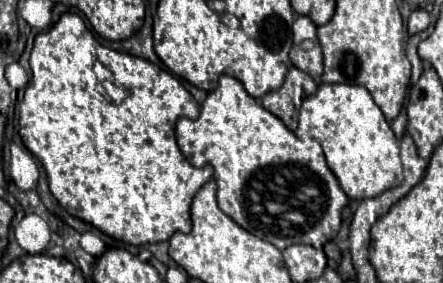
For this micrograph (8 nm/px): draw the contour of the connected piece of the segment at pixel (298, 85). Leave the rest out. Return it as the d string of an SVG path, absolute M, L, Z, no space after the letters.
M289 67L289 73L285 77L285 83L277 89L267 93L261 103L267 111L271 111L275 117L279 117L287 129L297 129L297 115L301 101L317 91L317 83L301 69Z

